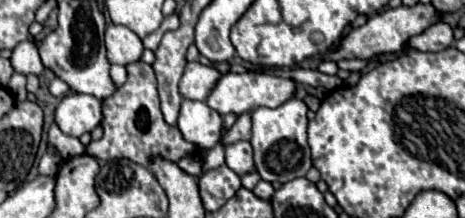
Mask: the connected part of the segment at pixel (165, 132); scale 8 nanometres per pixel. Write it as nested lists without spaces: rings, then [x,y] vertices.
[[[138,60],[134,64],[126,64],[128,78],[126,82],[106,100],[102,100],[102,128],[104,136],[100,140],[92,140],[86,146],[86,154],[100,158],[100,160],[112,160],[112,158],[130,158],[142,166],[148,164],[152,156],[162,156],[172,162],[178,162],[180,158],[198,152],[198,148],[190,142],[186,142],[178,128],[172,128],[164,122],[160,104],[158,104],[158,92],[156,92],[156,76],[150,64]]]

